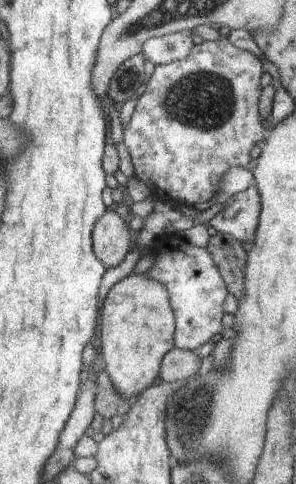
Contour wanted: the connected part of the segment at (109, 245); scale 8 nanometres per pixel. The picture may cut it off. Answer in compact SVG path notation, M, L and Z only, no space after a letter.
M111 208L109 212L104 212L104 216L101 220L98 220L95 230L92 232L93 252L97 260L104 264L107 270L121 266L129 251L132 250L133 243L131 242L131 234L128 227L125 224L125 219L121 219L114 208Z

